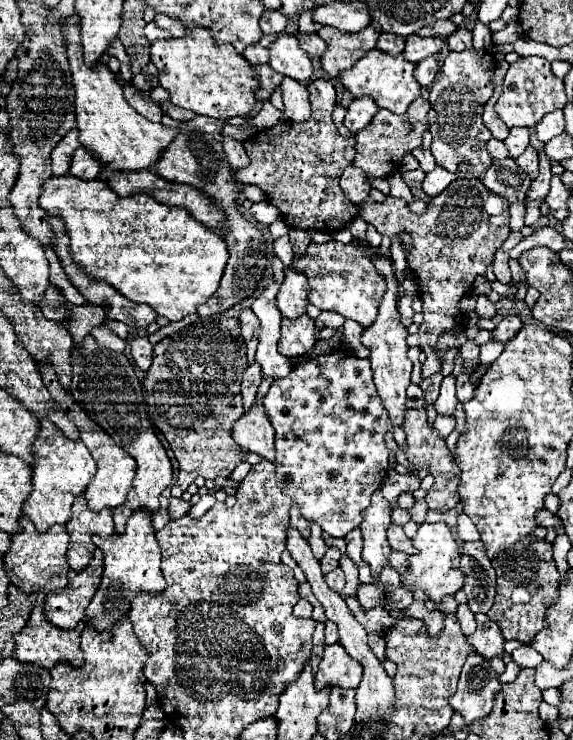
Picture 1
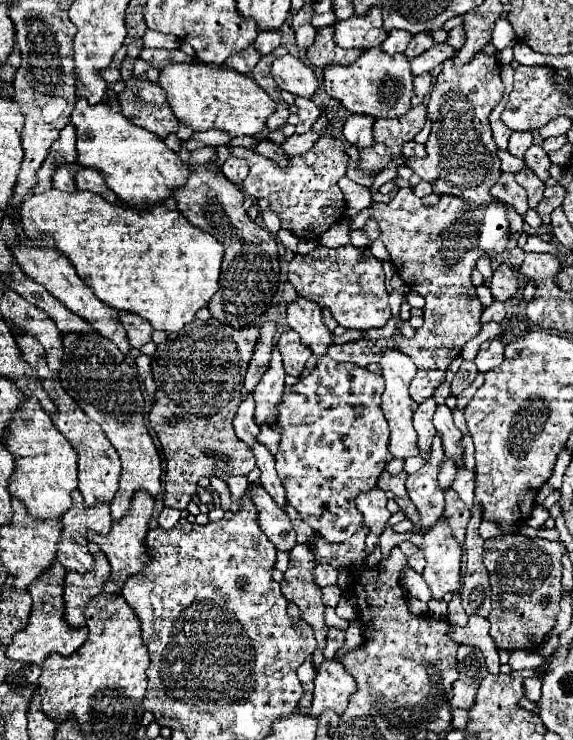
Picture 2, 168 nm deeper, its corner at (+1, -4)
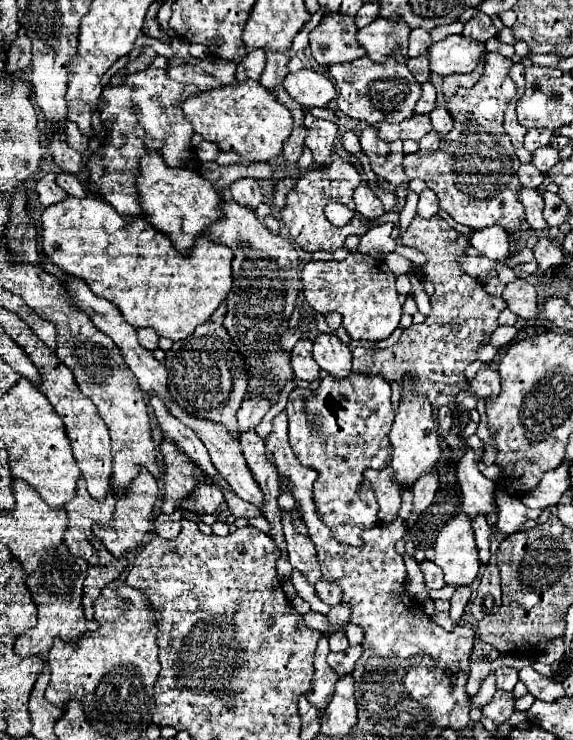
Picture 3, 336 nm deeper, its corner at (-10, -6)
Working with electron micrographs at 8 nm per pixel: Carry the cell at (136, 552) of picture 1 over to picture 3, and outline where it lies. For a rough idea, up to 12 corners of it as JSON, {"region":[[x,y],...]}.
{"region":[[143,470],[94,535],[115,558],[149,536],[157,480]]}

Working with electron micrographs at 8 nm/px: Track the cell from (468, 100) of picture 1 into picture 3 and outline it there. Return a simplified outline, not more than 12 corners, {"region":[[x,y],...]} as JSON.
{"region":[[489,52],[457,90],[439,150],[403,170],[475,230],[523,240],[517,158],[503,130],[511,58]]}

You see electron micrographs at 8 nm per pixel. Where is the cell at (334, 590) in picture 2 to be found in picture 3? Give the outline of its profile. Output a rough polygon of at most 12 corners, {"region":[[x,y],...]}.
{"region":[[345,602],[331,606],[327,618],[331,626],[349,622],[351,606]]}

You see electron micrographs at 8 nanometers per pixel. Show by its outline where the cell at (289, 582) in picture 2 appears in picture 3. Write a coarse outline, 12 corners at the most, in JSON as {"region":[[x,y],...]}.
{"region":[[321,636],[315,652],[313,686],[307,698],[325,708],[339,676],[327,666],[329,642]]}

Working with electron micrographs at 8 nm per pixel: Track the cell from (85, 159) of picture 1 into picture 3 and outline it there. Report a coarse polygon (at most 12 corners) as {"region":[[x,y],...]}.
{"region":[[61,172],[59,184],[69,196],[85,198],[89,192],[79,178]]}

